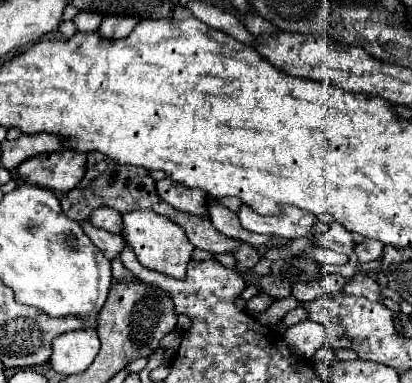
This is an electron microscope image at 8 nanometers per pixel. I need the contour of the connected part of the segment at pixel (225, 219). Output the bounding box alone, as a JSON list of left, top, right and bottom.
[209,199,289,247]

